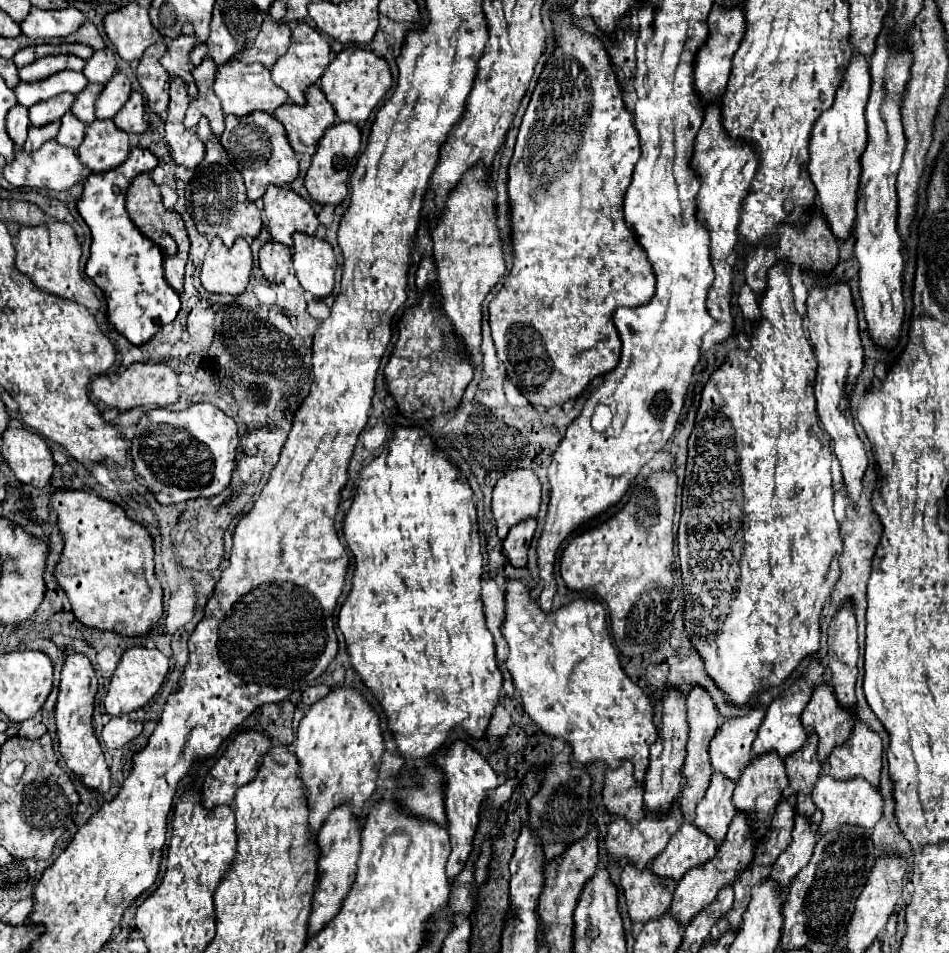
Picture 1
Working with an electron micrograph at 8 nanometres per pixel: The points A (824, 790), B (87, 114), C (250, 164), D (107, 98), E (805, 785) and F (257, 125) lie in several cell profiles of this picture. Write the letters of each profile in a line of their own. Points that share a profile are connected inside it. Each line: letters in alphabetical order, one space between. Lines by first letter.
A
B
C F
D
E

